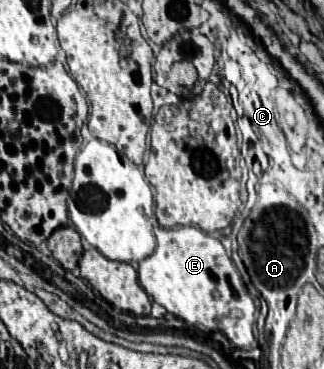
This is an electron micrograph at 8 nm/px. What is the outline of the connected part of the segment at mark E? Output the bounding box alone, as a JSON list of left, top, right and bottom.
[130,227,256,347]

